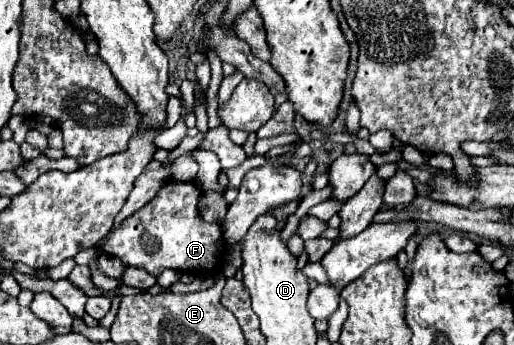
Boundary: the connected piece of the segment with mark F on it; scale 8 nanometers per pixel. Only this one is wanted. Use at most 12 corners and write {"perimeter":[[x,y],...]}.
{"perimeter":[[168,180],[104,238],[160,276],[218,272],[222,228],[196,182]]}

